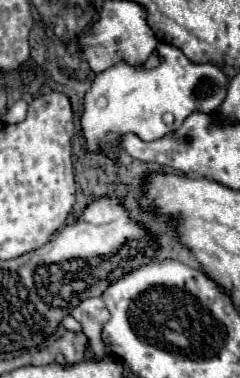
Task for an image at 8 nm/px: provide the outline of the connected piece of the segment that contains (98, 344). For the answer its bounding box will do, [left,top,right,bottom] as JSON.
[72,299,110,361]

